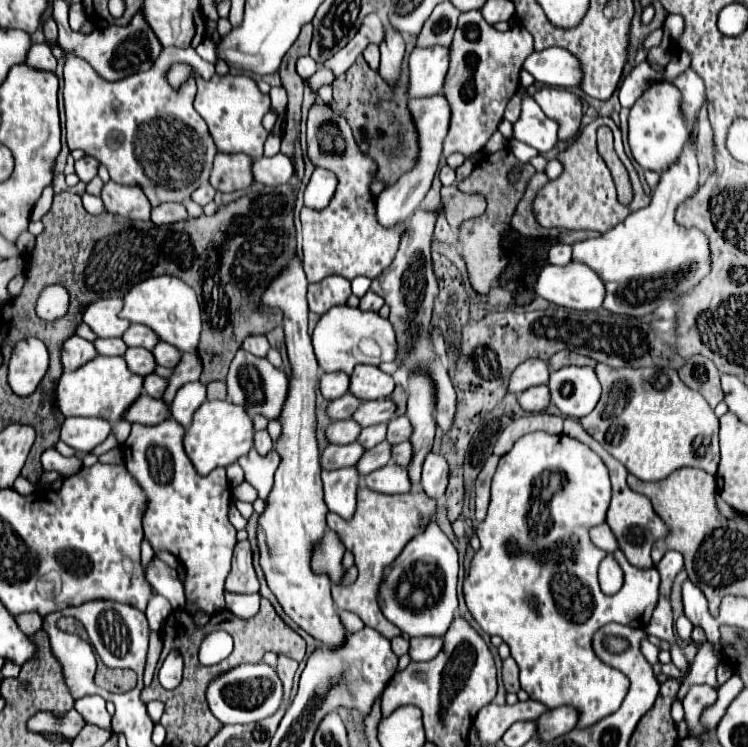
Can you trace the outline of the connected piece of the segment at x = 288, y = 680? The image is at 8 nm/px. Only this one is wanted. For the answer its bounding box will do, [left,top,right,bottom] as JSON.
[276,656,298,704]

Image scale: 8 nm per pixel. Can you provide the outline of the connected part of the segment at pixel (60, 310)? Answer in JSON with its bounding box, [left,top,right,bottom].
[36,286,68,320]

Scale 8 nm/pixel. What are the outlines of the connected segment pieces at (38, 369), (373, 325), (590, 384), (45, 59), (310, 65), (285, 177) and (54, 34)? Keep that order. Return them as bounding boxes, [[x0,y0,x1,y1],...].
[[8,340,48,396],[312,304,396,374],[548,366,600,418],[26,44,56,72],[296,56,316,80],[252,154,294,186],[42,18,58,46]]

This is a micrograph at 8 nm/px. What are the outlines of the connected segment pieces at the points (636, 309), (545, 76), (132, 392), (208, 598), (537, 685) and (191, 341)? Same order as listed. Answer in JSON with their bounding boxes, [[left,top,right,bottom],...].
[[572,70,710,314],[524,48,582,88],[56,356,142,422],[122,418,236,615],[464,432,660,728],[120,276,202,350]]

